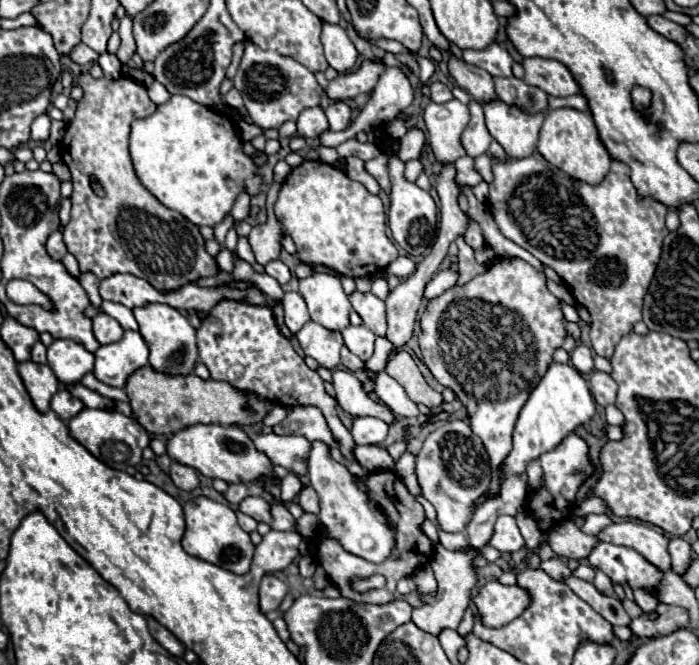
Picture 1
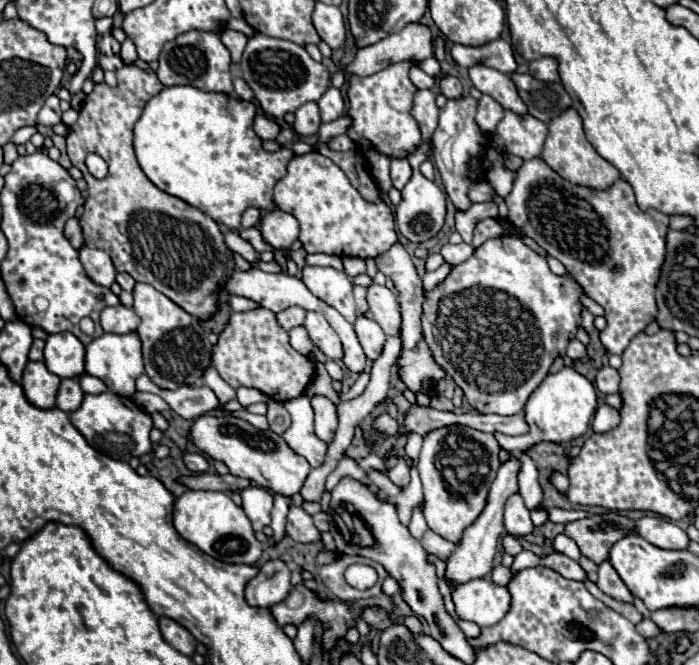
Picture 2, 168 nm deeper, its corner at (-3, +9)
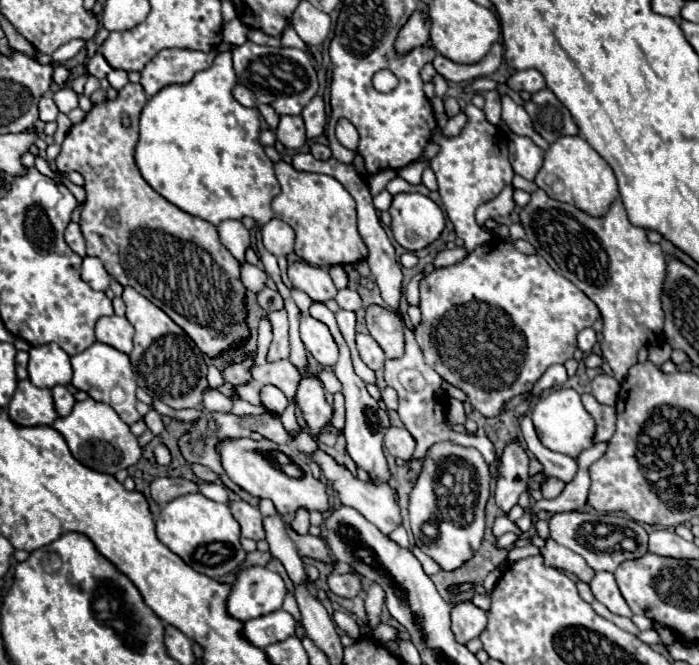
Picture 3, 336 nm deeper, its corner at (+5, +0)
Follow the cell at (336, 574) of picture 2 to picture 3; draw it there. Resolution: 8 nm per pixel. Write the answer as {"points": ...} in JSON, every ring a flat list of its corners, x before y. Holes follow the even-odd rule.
{"points":[[331,574,327,582,329,582,331,592,343,598,355,598,363,590,359,574]]}

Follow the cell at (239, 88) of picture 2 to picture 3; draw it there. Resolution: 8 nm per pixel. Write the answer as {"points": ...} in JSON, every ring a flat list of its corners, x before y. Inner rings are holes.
{"points":[[237,84,235,90,233,90,233,96,239,104,243,106,257,106,257,100,255,96,251,96,251,90,249,88,243,88,243,84]]}

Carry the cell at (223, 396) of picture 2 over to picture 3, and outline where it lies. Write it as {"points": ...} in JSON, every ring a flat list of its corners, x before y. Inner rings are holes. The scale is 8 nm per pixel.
{"points":[[209,388,203,396,203,408,207,408,209,412,229,412,233,408,233,402,215,388]]}

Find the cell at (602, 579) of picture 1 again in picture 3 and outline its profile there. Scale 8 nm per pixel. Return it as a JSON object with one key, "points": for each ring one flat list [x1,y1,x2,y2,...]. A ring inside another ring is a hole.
{"points":[[597,572,589,586,591,586,593,596,595,596,601,604,605,604,613,614,627,616,627,618,633,616,631,608,627,606,625,598,623,598,621,592,619,592,619,586,617,586,613,574,609,574,609,572]]}

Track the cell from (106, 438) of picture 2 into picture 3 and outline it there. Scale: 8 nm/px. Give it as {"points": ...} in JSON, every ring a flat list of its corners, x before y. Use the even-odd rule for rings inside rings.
{"points":[[91,398,75,402,73,412,69,416,57,418,53,422,53,428,65,438,73,458,91,470,103,474,115,474,121,468,137,464,137,460,141,458,141,448,137,444,137,438,129,432,129,426,119,418,119,414,109,404]]}

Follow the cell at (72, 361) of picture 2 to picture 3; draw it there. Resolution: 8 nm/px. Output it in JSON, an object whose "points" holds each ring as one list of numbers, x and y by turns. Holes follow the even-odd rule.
{"points":[[57,344,33,346,29,350,27,370,29,380,39,388,53,388,57,384,67,386,73,376,69,356]]}

